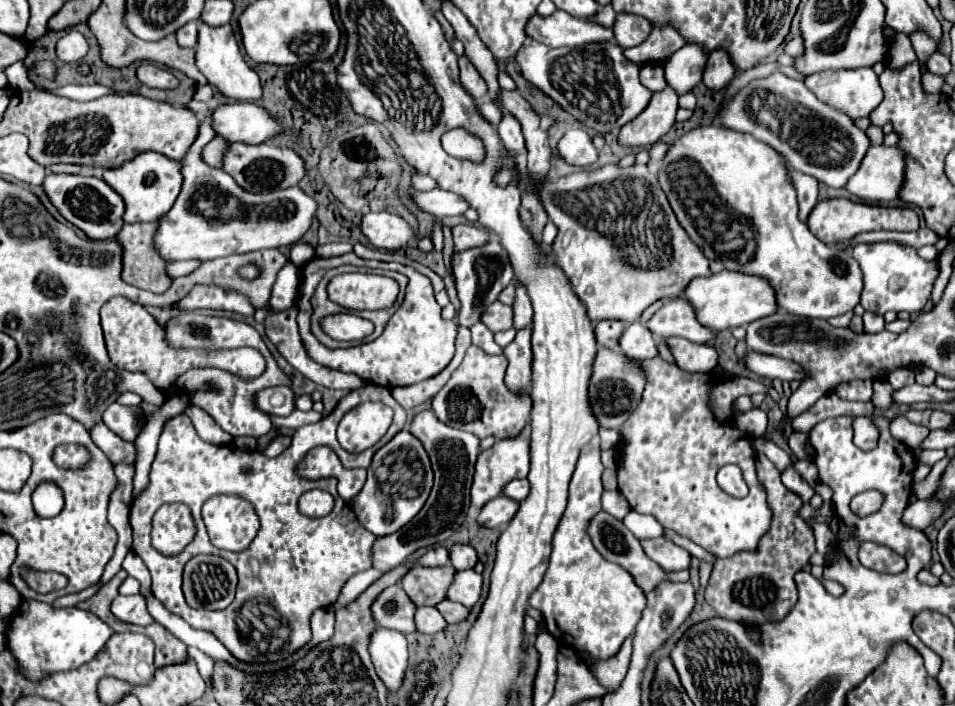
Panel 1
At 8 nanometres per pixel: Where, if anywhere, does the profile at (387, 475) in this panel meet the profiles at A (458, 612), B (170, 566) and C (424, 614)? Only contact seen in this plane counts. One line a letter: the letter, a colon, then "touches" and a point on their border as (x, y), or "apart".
A: apart
B: touches (360, 522)
C: apart

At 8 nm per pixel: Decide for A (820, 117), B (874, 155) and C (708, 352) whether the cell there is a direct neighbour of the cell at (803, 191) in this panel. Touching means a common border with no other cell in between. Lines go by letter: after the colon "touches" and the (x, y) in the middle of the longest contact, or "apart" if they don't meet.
A: touches (804, 173)
B: apart
C: apart

